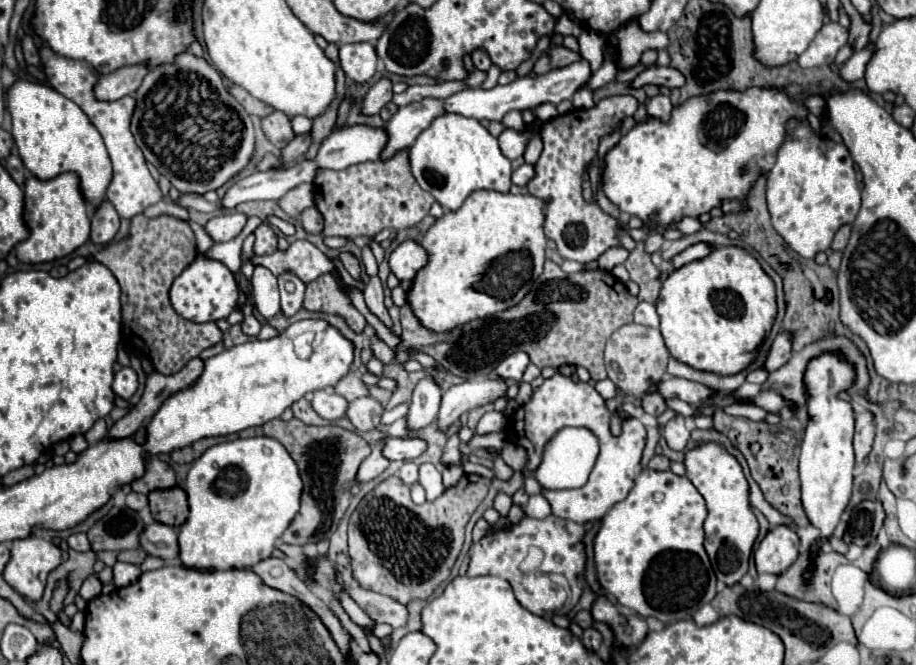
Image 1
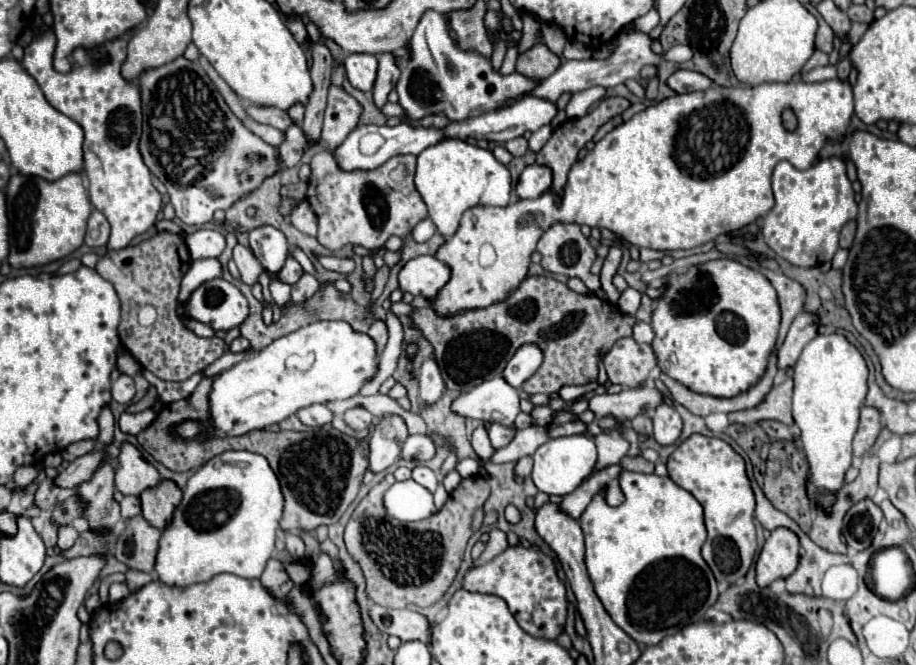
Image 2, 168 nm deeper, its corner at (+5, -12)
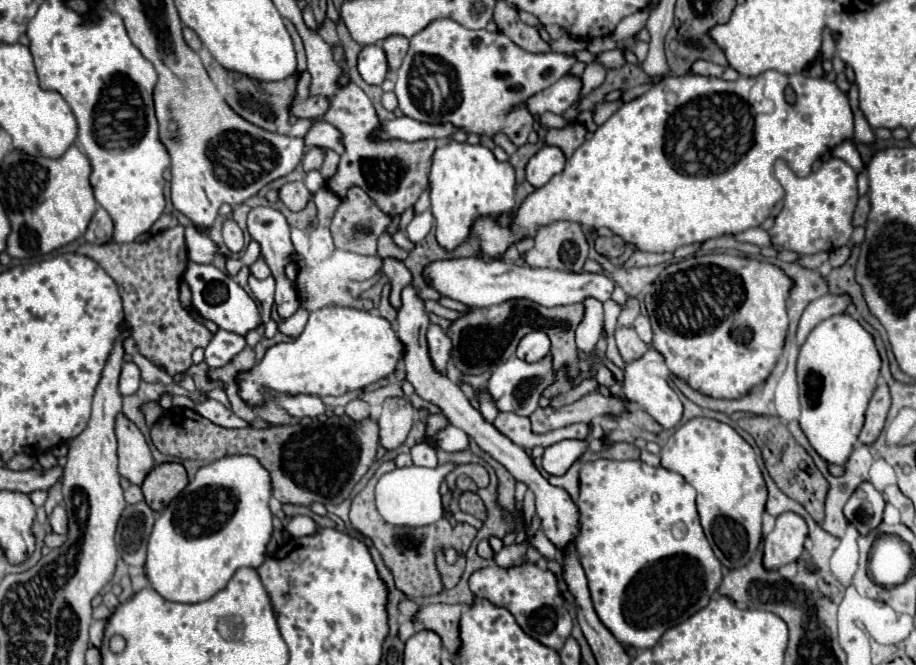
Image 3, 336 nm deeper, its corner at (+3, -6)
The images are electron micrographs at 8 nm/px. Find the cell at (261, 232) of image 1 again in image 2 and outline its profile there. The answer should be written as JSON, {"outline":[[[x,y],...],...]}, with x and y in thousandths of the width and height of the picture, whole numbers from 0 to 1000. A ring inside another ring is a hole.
{"outline":[[[258,367],[255,376],[253,376],[253,391],[258,394],[264,421],[275,430],[275,427],[282,421],[284,409],[286,409],[286,400],[284,400],[284,394],[279,391],[279,385],[277,385],[271,373],[266,373],[264,367]]]}

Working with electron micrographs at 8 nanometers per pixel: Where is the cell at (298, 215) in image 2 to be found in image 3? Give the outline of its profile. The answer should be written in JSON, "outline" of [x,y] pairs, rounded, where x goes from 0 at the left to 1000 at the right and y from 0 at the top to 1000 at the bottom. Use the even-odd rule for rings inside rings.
{"outline":[[[317,274],[310,277],[306,283],[306,301],[310,304],[310,310],[319,319],[328,319],[334,313],[334,307],[338,304],[341,292],[338,286],[332,280],[332,274]]]}

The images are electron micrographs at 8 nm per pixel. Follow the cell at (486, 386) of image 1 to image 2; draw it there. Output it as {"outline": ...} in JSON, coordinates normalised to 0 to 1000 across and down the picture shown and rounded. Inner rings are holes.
{"outline":[[[541,565],[500,595],[493,605],[493,617],[509,629],[561,641],[568,623],[568,586],[557,580],[548,565]]]}

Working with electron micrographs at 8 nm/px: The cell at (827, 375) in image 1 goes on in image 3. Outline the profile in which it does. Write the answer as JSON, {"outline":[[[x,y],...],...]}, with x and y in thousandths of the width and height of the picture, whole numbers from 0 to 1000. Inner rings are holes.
{"outline":[[[913,472],[900,484],[895,484],[880,508],[871,532],[871,580],[873,580],[873,644],[880,653],[886,674],[906,698],[921,698],[932,677],[934,659],[943,638],[943,620],[948,602],[956,583],[956,571],[961,562],[961,535],[954,520],[952,505],[928,475]]]}

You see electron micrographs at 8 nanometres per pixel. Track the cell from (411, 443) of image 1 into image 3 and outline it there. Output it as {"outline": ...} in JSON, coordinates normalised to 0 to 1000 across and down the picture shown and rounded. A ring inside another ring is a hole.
{"outline":[[[489,638],[480,650],[476,650],[472,656],[472,662],[474,662],[476,674],[483,674],[487,680],[500,680],[500,677],[509,677],[511,674],[511,653],[500,647],[493,638]]]}

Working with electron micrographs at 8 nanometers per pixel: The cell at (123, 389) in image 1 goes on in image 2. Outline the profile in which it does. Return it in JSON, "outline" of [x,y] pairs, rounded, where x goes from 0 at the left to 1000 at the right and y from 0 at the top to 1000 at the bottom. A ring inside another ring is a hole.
{"outline":[[[133,562],[124,577],[122,577],[122,598],[131,608],[142,608],[146,598],[148,586],[146,586],[146,571],[138,562]]]}

